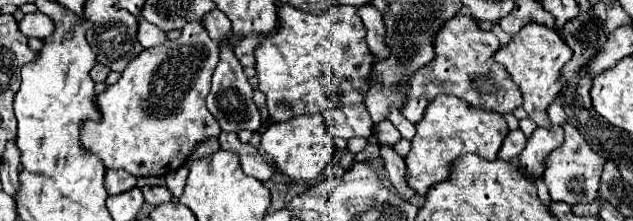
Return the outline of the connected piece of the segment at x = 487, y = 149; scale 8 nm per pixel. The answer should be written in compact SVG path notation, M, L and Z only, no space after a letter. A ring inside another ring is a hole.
M453 95L437 97L433 103L427 105L425 117L417 123L417 133L411 141L411 153L405 159L409 185L419 195L425 195L433 183L447 181L451 175L453 161L467 153L475 153L483 159L497 159L499 147L507 133L509 127L501 113L473 107Z

